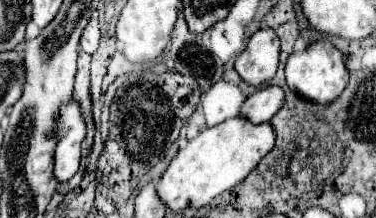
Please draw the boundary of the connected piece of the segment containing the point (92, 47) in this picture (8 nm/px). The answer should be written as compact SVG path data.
M95 17L87 23L87 27L85 27L85 31L83 31L81 47L83 47L83 51L89 53L89 55L93 55L93 53L97 51L97 47L99 47L99 23L97 23Z

